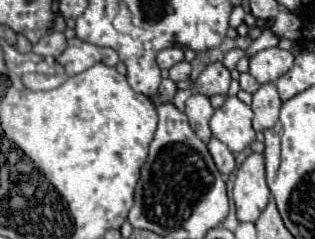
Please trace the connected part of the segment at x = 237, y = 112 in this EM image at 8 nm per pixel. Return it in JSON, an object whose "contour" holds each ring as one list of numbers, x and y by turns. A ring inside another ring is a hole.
{"contour":[[236,96,226,98,224,106,214,112,210,130,212,136,224,142,232,152,242,152,256,140,256,132,252,128,252,108]]}

